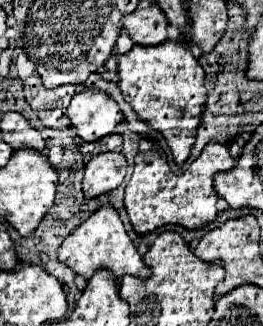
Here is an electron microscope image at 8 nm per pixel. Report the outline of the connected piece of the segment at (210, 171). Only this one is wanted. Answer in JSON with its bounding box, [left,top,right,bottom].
[125,142,235,236]

